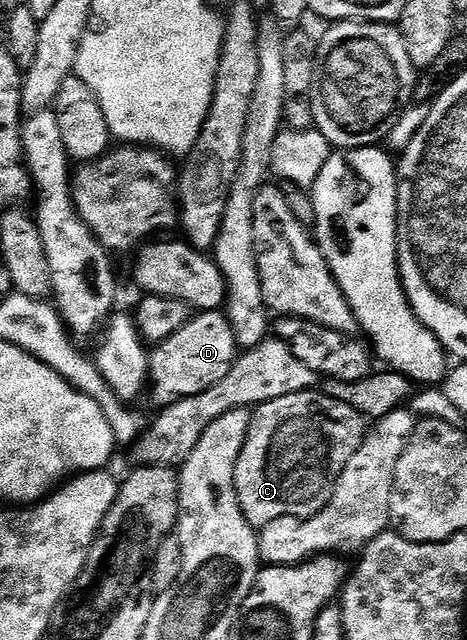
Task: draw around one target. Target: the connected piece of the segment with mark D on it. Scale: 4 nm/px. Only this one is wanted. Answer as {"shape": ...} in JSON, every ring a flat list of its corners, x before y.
{"shape":[[195,312,190,321,184,323,180,331,176,331,176,335,168,335,168,339,153,346,150,353,148,397,158,404,159,410,163,410,192,395,200,395,208,391,208,387,216,387,216,383,220,383,220,379,232,371,239,356,236,335,232,335,232,327,225,312]]}

